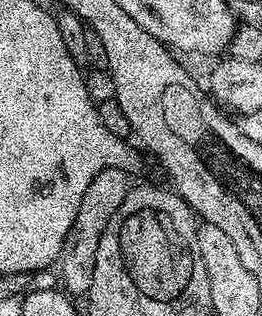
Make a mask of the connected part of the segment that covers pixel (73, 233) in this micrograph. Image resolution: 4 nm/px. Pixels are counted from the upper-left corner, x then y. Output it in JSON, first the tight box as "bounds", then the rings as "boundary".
{"bounds":[61,167,129,297],"boundary":[[[106,167],[97,177],[93,177],[89,189],[85,189],[85,197],[81,197],[81,209],[77,209],[77,221],[73,221],[73,229],[69,229],[67,240],[63,246],[61,268],[63,267],[63,283],[66,294],[72,297],[86,296],[89,285],[93,285],[93,265],[97,245],[101,241],[101,233],[105,225],[121,209],[121,201],[125,201],[129,190],[128,172],[120,167]]]}

